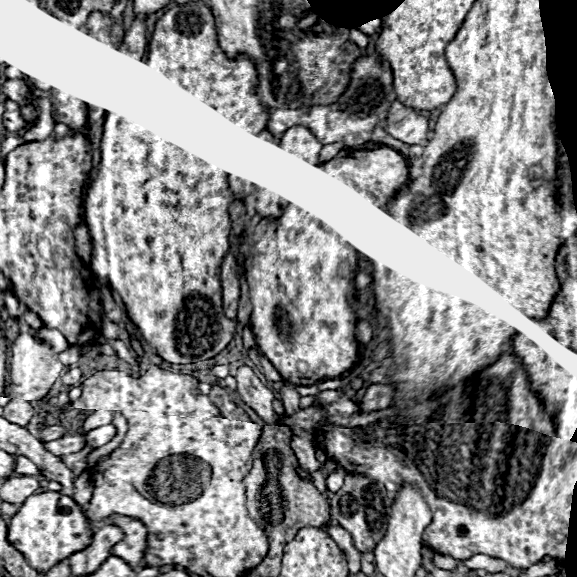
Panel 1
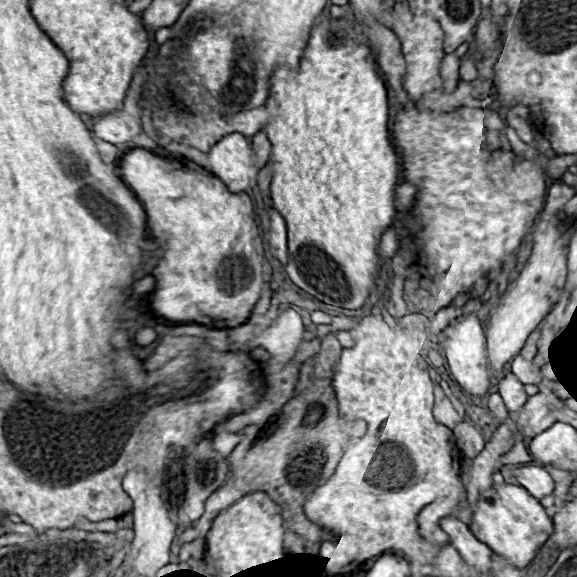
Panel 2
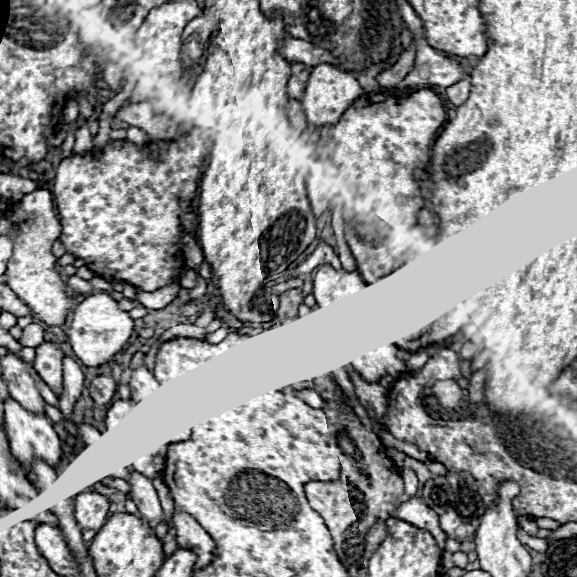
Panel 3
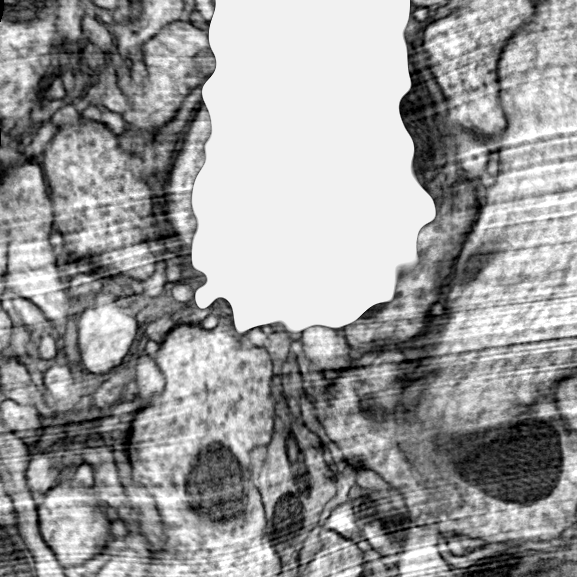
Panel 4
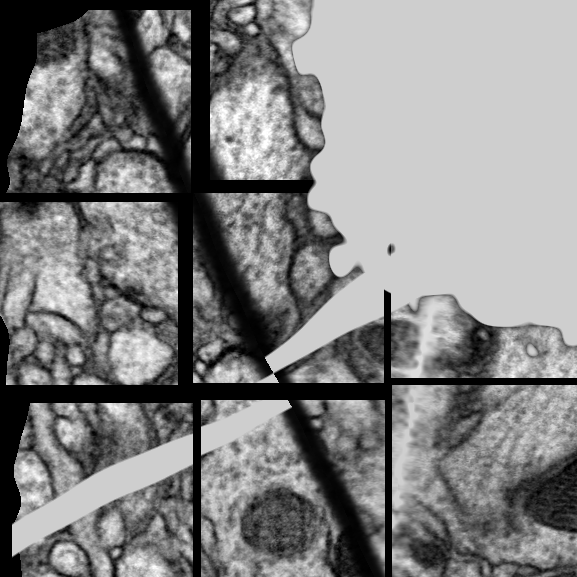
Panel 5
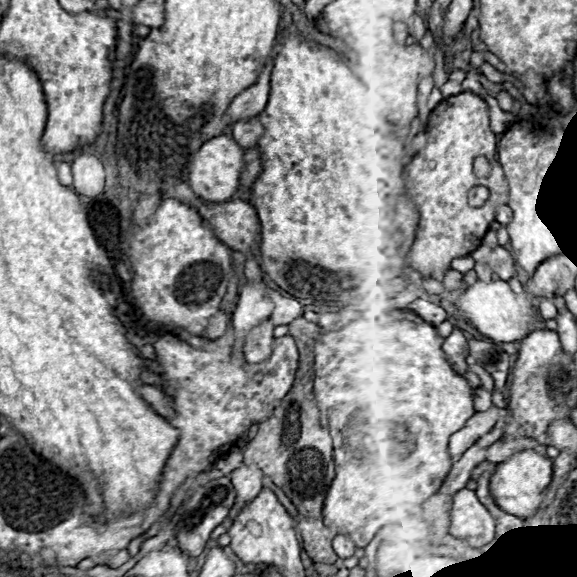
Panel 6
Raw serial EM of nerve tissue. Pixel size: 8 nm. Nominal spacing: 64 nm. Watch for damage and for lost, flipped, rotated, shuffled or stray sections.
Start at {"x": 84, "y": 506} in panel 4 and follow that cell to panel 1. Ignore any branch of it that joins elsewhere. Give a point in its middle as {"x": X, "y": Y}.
{"x": 48, "y": 528}

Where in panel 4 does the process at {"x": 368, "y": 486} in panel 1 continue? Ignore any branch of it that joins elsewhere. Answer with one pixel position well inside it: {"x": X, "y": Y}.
{"x": 382, "y": 517}

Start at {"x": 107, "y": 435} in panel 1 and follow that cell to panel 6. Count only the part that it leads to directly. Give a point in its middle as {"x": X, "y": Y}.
{"x": 453, "y": 345}

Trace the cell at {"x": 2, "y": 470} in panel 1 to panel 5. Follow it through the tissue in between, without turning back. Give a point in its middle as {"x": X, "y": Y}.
{"x": 76, "y": 435}

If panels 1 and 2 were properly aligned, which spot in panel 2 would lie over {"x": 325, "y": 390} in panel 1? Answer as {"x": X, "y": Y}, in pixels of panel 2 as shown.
{"x": 189, "y": 335}

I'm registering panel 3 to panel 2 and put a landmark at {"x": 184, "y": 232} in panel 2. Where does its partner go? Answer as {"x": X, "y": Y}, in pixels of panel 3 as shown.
{"x": 393, "y": 159}

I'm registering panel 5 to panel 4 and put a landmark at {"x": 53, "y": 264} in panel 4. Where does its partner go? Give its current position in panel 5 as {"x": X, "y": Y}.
{"x": 87, "y": 284}

